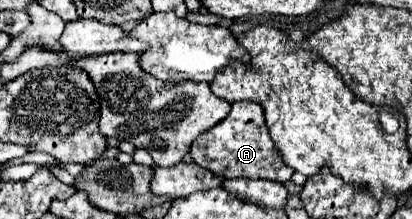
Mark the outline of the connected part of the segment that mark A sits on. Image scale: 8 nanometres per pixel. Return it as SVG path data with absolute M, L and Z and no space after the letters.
M246 100L234 102L230 114L224 120L200 134L192 142L190 156L196 164L222 178L264 178L286 184L294 174L294 170L282 162L278 148L270 138L262 106Z

